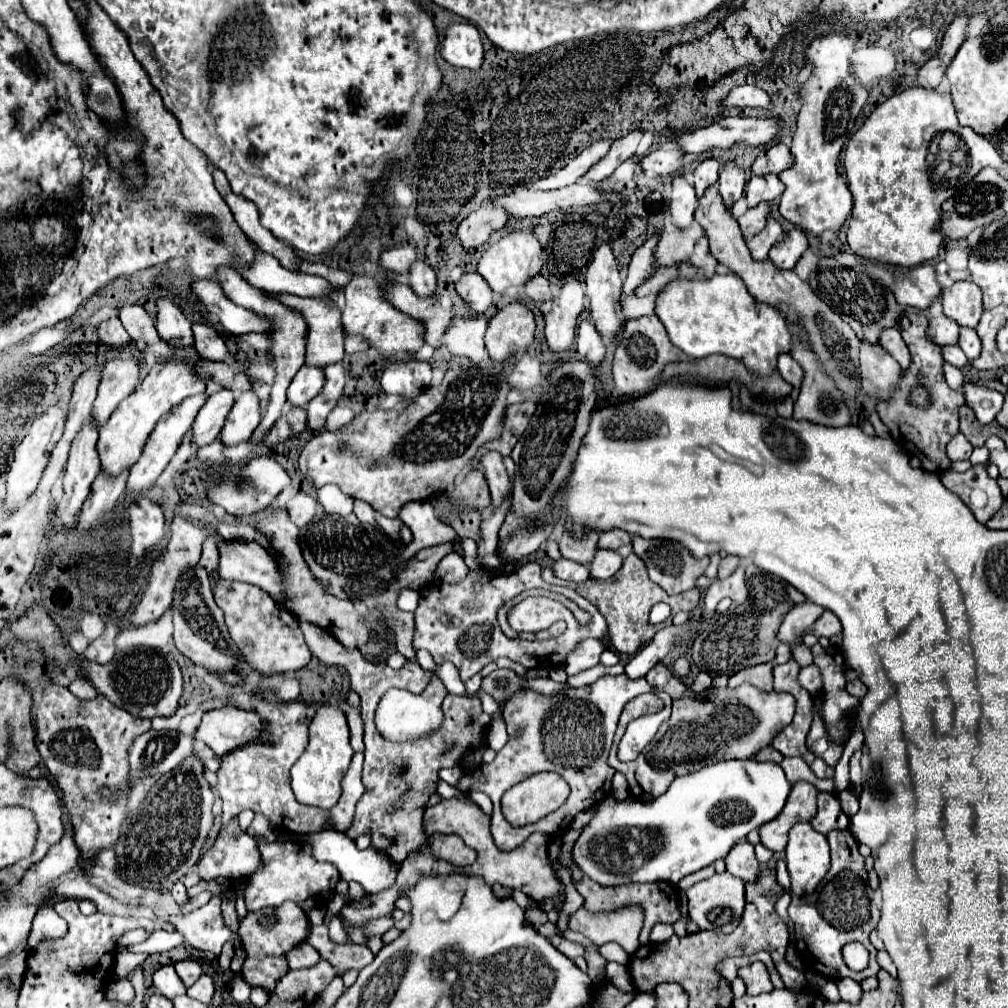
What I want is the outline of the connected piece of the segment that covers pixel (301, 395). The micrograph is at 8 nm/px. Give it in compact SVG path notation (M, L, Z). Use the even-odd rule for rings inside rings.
M304 364L288 388L288 400L296 406L306 406L326 384L322 366Z

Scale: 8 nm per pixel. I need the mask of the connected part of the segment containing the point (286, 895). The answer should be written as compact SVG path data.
M264 838L258 840L258 850L262 858L262 866L254 874L242 880L232 880L232 886L244 882L244 902L248 912L260 910L264 906L278 906L286 900L296 902L304 912L314 908L314 906L326 906L330 898L334 896L336 882L340 878L338 870L326 862L314 862L310 854L310 846L296 842L296 840L286 840L286 842L266 842Z

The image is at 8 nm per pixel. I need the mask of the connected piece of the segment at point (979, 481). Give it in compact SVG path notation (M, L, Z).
M986 464L972 466L966 472L946 470L940 474L940 482L960 496L980 524L986 524L1004 502L996 480L986 472Z

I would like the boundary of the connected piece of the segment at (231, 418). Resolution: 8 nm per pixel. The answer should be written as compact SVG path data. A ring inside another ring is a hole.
M254 390L242 392L232 406L232 412L226 418L226 424L220 432L224 446L234 446L242 440L250 440L252 432L260 424L260 400Z

